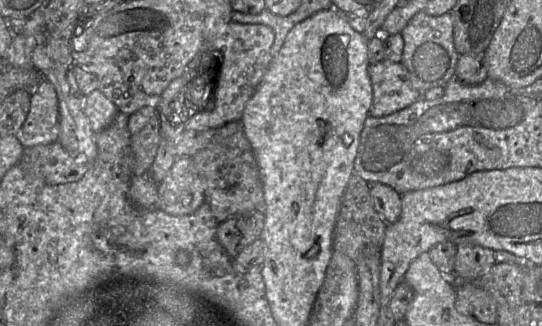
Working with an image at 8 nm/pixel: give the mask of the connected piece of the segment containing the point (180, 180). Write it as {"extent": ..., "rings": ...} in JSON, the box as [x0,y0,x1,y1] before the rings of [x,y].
{"extent":[128,156,205,216],"rings":[[[176,156],[175,162],[159,185],[156,185],[150,172],[133,176],[128,193],[131,203],[138,209],[158,209],[175,216],[192,214],[205,202],[204,185],[192,157],[189,156]]]}

